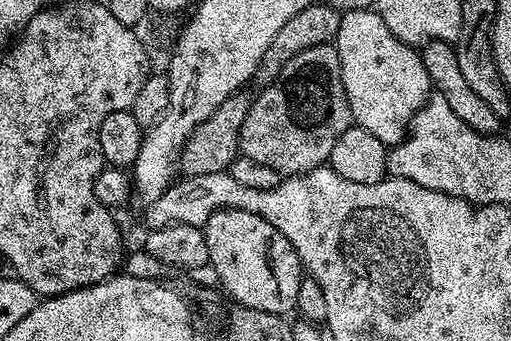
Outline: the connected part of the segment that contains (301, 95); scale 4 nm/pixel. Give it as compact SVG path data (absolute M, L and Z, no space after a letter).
M336 45L316 46L299 52L262 90L265 91L253 98L247 120L243 120L239 136L240 157L250 158L255 164L271 168L283 176L306 174L326 165L331 148L335 148L335 140L339 140L339 136L354 125L353 113L347 104L347 92L343 88Z

